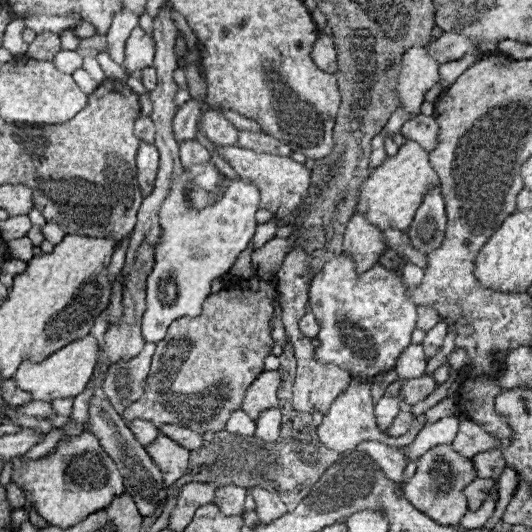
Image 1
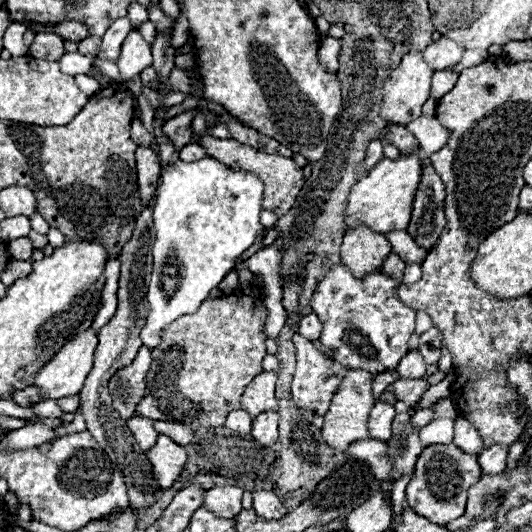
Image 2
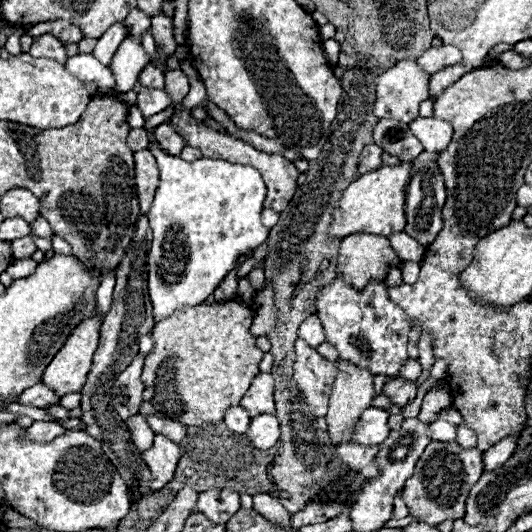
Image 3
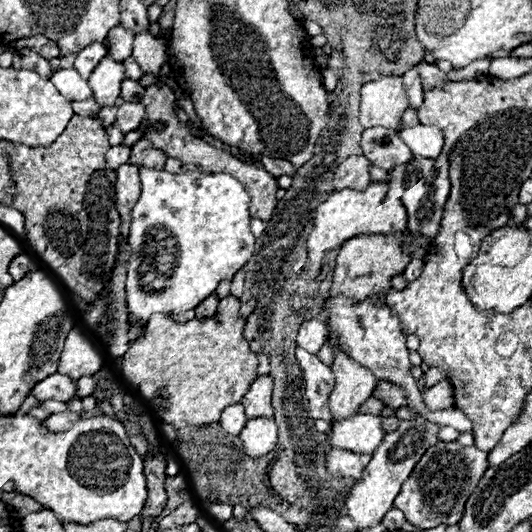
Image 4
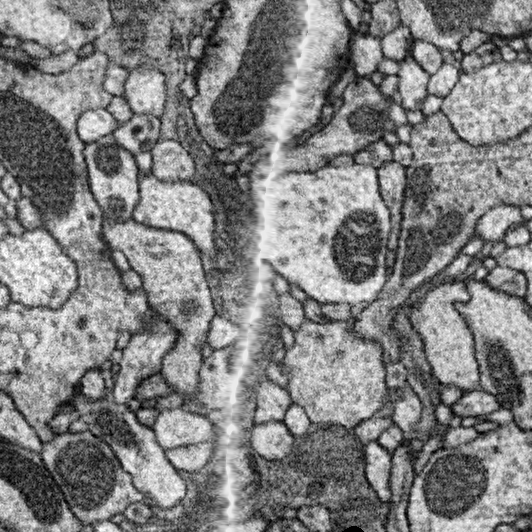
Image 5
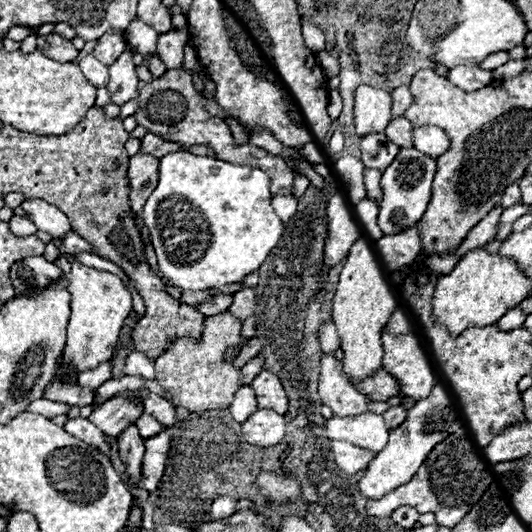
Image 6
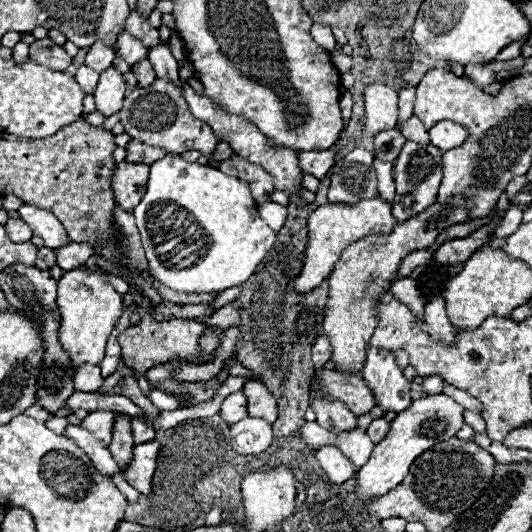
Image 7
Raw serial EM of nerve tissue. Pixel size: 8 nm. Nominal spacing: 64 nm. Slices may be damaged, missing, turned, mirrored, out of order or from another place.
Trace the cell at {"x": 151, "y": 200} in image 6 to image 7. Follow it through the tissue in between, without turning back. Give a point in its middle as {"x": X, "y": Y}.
{"x": 201, "y": 230}

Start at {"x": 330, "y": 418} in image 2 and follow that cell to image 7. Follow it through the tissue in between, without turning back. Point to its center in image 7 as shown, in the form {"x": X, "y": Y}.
{"x": 364, "y": 273}

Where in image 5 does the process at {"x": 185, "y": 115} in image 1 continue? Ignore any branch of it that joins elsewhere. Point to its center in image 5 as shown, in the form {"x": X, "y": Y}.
{"x": 379, "y": 153}

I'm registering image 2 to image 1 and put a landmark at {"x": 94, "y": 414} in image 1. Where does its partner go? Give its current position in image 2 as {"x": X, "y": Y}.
{"x": 94, "y": 414}

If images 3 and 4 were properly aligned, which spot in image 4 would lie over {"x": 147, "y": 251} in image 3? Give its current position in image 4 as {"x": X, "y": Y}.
{"x": 129, "y": 265}

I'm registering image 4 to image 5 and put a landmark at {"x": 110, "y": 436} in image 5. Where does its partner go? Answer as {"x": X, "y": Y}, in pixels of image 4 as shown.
{"x": 422, "y": 445}

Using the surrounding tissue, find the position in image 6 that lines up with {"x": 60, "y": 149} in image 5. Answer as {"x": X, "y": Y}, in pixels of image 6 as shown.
{"x": 462, "y": 162}

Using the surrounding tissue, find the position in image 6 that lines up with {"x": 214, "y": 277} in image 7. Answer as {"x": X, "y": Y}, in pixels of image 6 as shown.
{"x": 224, "y": 270}

